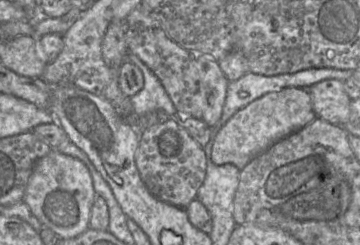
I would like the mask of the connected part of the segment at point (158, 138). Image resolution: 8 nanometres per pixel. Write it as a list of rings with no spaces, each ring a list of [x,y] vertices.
[[[163,118],[139,132],[135,163],[143,183],[156,199],[186,209],[192,200],[197,199],[197,192],[206,176],[207,158],[204,148],[175,118]]]

